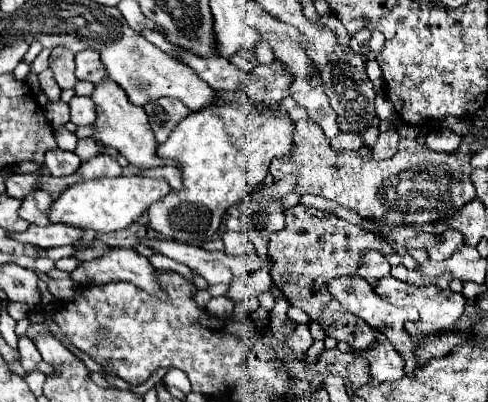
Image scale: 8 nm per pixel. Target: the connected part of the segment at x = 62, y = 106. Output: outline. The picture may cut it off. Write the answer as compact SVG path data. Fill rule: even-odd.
M55 101L55 103L47 103L45 105L45 117L51 123L53 129L59 129L63 125L67 125L71 121L71 113L69 113L69 103L65 101Z

